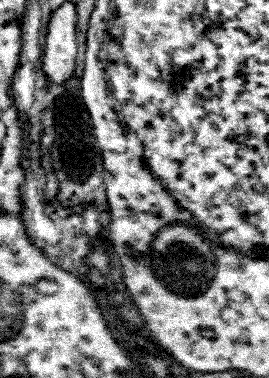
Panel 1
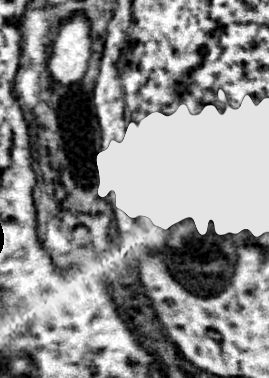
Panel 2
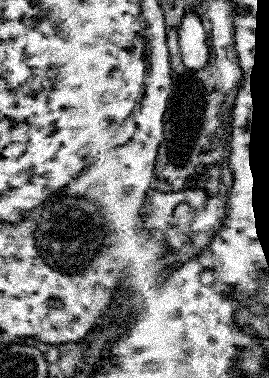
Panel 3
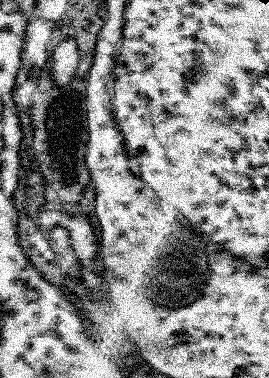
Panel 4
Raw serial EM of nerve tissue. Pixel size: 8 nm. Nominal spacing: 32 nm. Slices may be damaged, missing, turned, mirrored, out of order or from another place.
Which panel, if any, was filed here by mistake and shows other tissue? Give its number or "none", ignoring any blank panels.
none

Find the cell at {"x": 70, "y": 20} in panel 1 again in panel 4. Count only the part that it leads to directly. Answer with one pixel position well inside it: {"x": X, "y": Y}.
{"x": 66, "y": 58}

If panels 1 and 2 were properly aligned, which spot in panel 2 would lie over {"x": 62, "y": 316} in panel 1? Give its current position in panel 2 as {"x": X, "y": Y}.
{"x": 74, "y": 312}

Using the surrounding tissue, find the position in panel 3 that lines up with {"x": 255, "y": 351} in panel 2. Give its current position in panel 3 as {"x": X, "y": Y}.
{"x": 12, "y": 310}

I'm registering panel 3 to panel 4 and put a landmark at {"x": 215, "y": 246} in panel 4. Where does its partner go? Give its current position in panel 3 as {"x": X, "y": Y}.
{"x": 28, "y": 213}

